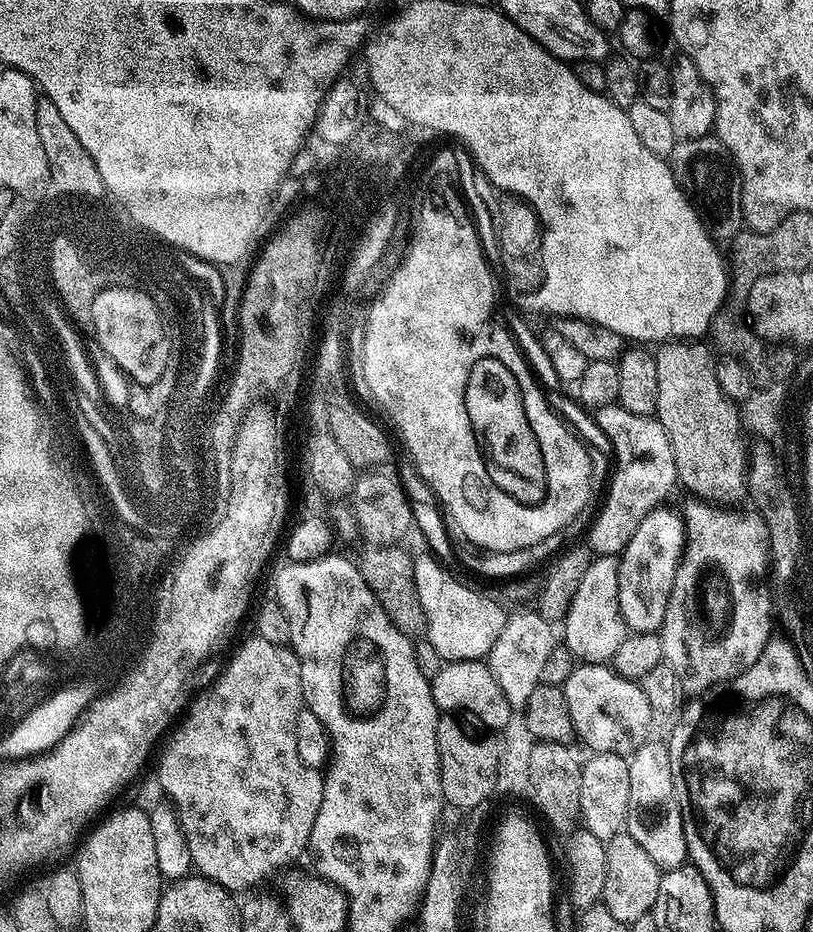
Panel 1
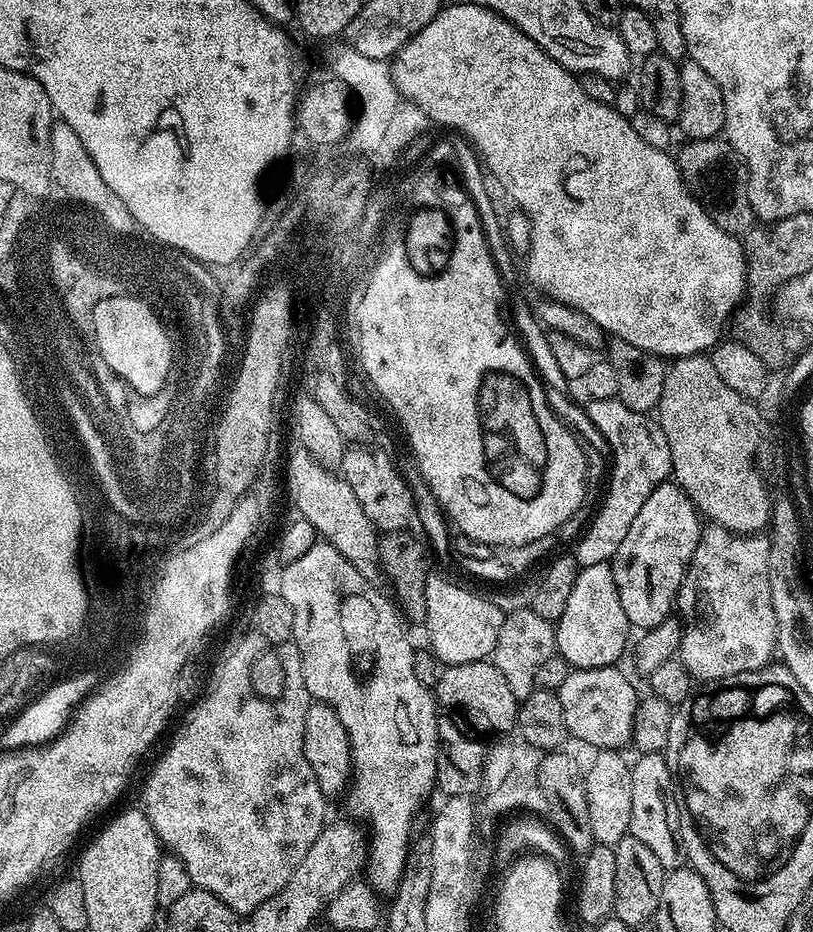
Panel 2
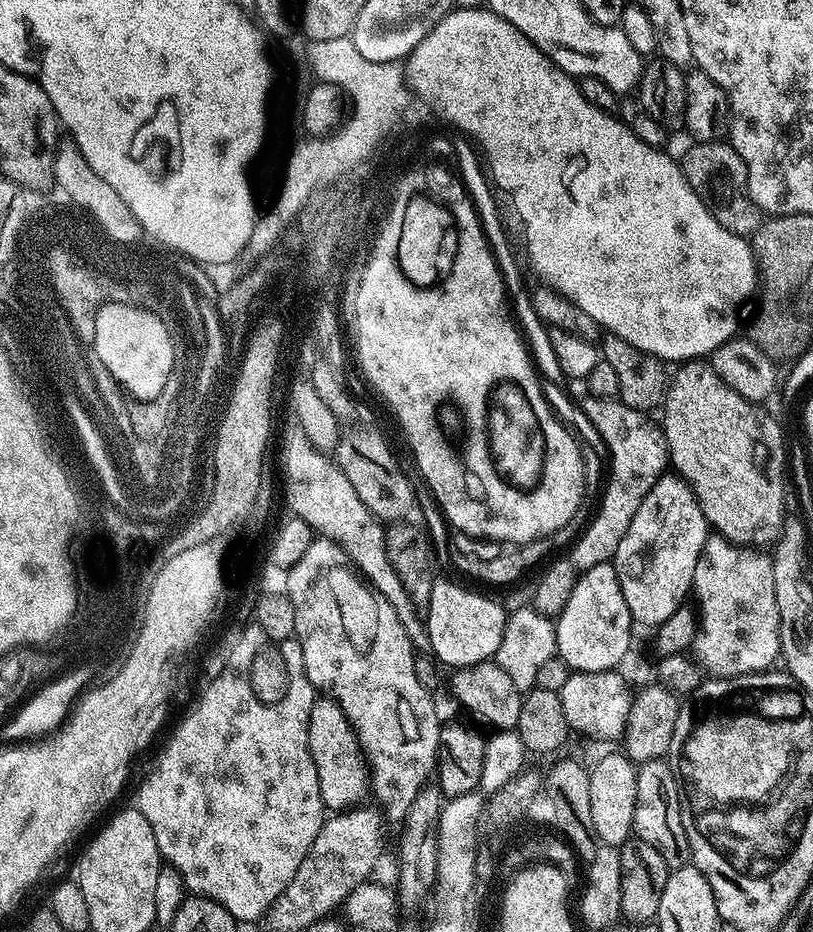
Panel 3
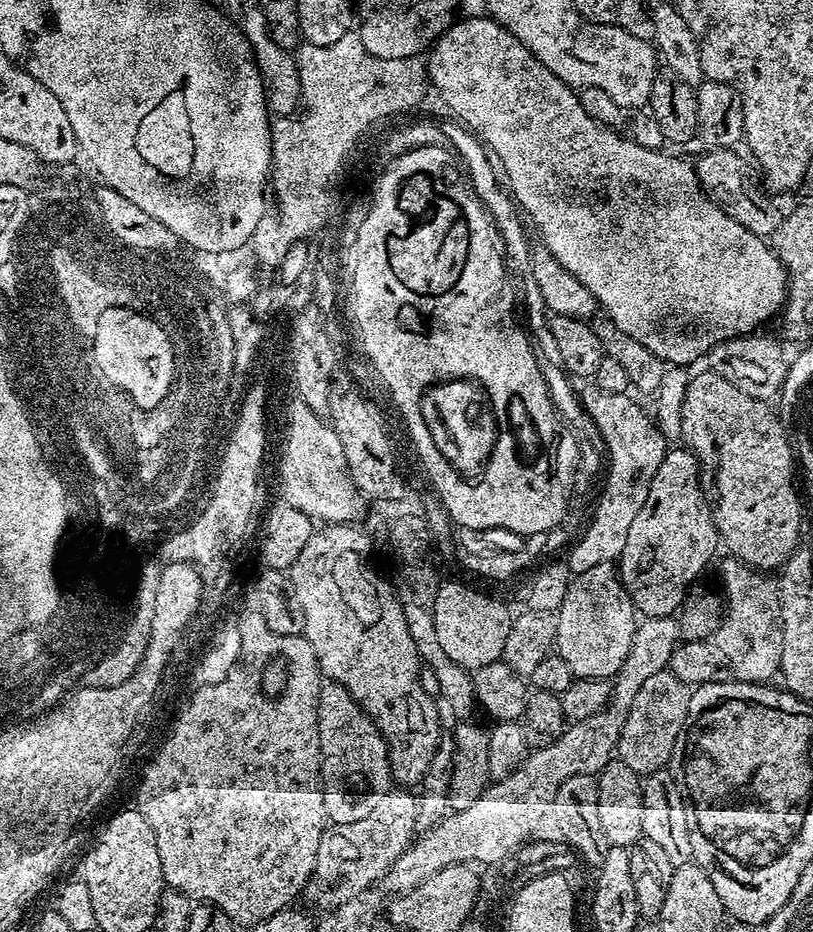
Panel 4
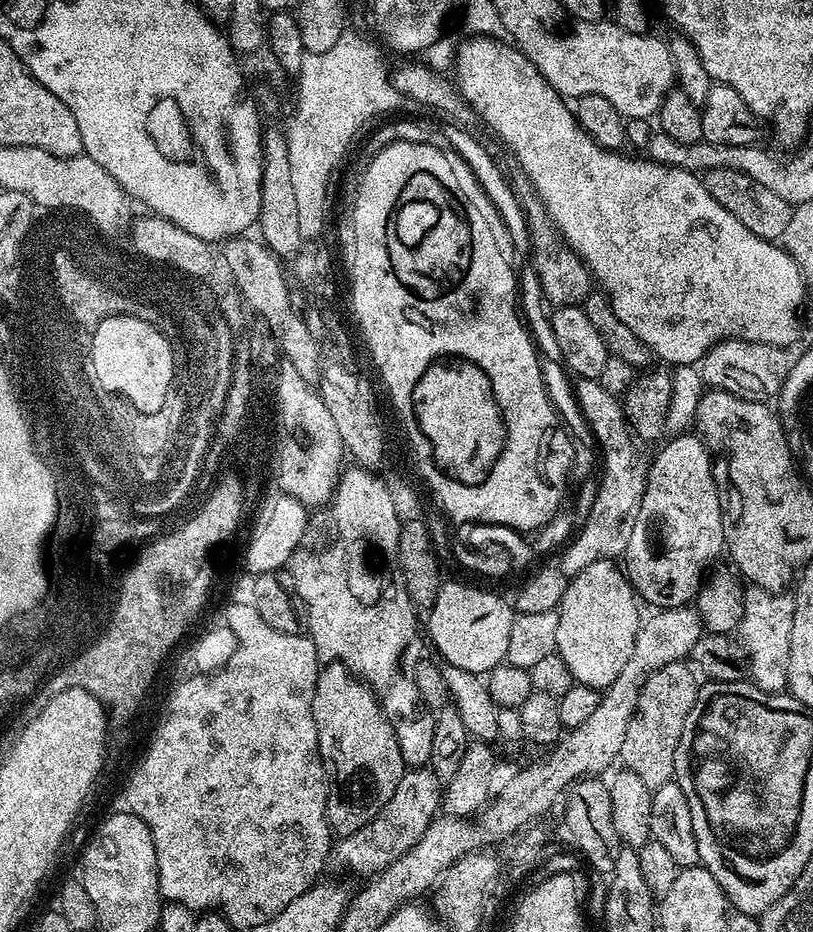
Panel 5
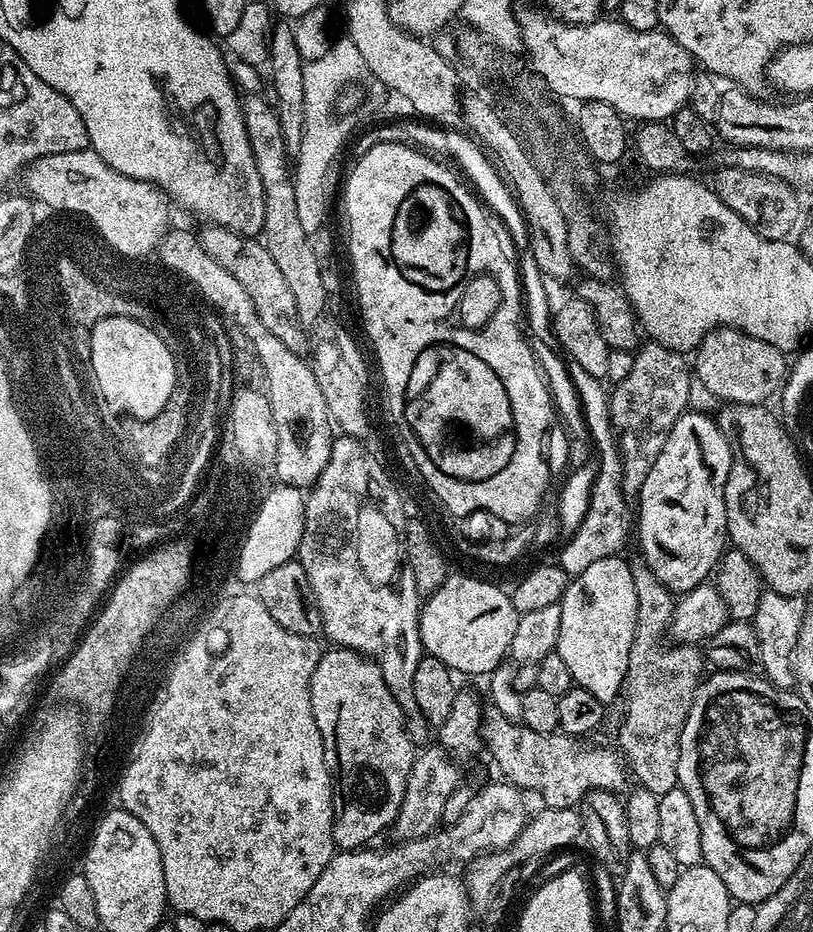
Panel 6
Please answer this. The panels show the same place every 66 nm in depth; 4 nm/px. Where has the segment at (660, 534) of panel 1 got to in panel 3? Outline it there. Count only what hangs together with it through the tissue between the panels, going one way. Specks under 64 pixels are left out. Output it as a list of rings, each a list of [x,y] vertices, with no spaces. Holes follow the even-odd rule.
[[[679,474],[660,476],[658,482],[654,482],[650,494],[642,498],[642,506],[638,506],[638,514],[634,514],[630,530],[626,530],[626,538],[618,542],[618,550],[610,561],[616,567],[618,586],[622,586],[622,598],[626,598],[626,606],[637,625],[664,624],[689,599],[694,566],[698,566],[698,558],[704,552],[709,535],[708,519],[705,518],[702,506],[690,485]]]

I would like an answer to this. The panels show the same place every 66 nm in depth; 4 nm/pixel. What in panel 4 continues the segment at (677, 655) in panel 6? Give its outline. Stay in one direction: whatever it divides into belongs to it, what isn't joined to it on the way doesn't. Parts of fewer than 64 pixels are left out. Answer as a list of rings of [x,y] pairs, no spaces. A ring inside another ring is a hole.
[[[667,670],[654,674],[654,678],[646,678],[642,690],[638,690],[634,706],[630,706],[622,726],[620,740],[616,743],[619,760],[626,762],[626,766],[630,766],[637,776],[643,778],[671,765],[674,742],[678,742],[678,734],[682,734],[684,729],[692,693],[689,685],[674,678],[674,674]]]

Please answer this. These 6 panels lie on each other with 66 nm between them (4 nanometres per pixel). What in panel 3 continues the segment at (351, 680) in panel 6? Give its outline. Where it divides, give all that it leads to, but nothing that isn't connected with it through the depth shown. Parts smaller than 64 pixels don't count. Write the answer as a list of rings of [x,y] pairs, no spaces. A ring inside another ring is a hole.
[[[321,695],[310,710],[310,754],[314,758],[314,766],[318,770],[318,790],[322,794],[322,802],[329,813],[346,812],[365,803],[364,795],[370,792],[370,765],[364,755],[364,748],[351,721],[348,720],[338,702],[330,696]]]

